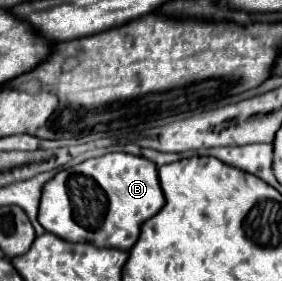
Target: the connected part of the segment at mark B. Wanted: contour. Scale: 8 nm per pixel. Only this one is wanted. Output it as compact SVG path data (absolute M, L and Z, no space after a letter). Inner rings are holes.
M109 153L97 159L87 159L71 169L59 171L43 189L39 221L49 231L67 241L89 241L97 247L113 247L129 251L139 239L141 225L161 211L165 205L163 191L159 187L159 175L153 161L129 153Z

